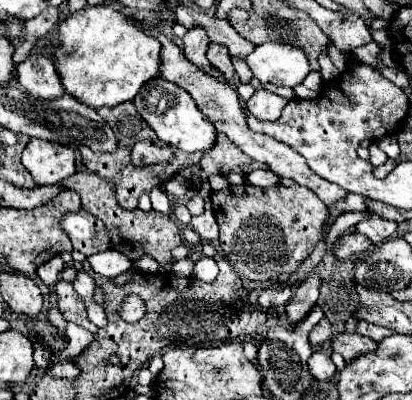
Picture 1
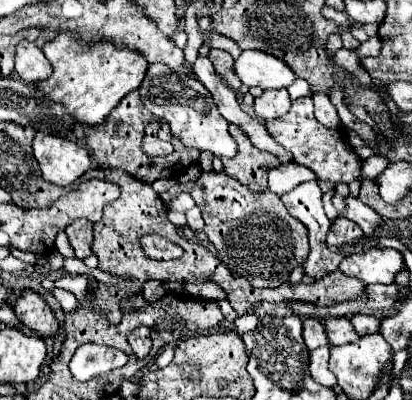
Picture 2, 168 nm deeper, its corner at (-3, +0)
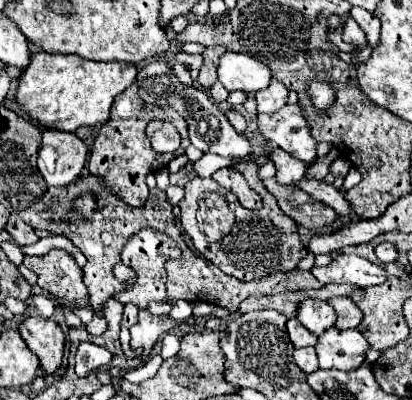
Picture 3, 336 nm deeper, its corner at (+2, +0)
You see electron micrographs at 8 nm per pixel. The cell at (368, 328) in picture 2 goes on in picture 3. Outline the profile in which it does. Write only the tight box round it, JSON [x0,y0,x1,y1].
[329,298,361,328]

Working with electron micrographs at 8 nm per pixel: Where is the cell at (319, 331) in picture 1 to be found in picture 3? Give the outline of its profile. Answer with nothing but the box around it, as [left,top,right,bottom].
[287,318,317,348]

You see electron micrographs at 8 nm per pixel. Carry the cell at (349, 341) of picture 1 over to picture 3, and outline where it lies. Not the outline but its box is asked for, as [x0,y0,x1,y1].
[297,300,335,336]

